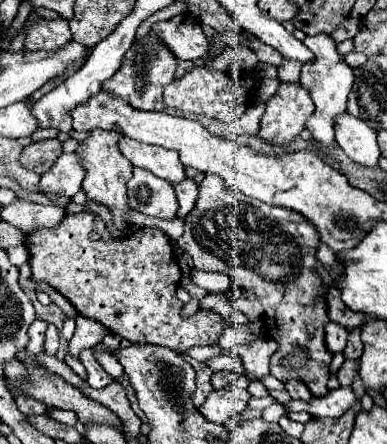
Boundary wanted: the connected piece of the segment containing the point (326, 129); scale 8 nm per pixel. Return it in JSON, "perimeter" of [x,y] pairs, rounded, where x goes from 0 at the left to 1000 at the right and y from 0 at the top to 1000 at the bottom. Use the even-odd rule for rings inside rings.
{"perimeter":[[[848,77],[796,81],[796,86],[786,86],[786,99],[817,126],[817,135],[806,144],[786,144],[780,149],[780,167],[775,167],[775,189],[801,207],[806,225],[811,225],[811,239],[817,239],[817,248],[801,261],[791,288],[806,297],[817,320],[827,320],[832,329],[868,333],[873,324],[863,320],[863,266],[868,266],[868,257],[889,257],[894,252],[899,212],[904,212],[904,203],[915,194],[915,158],[868,117],[868,95]]]}

